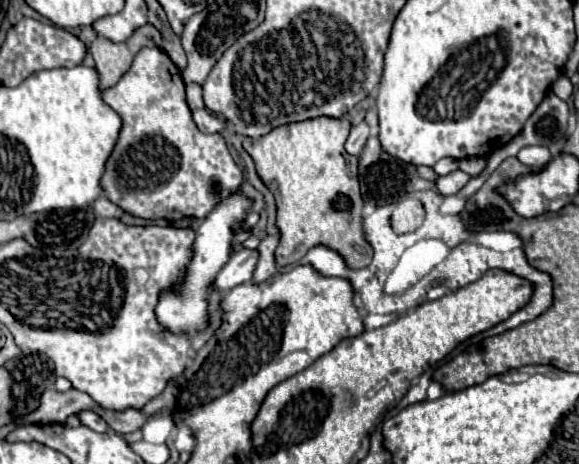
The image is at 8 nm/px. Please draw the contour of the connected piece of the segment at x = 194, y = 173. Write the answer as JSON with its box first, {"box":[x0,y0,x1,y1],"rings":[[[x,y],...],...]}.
{"box":[100,48,242,222],"rings":[[[142,48],[118,84],[102,92],[102,100],[120,116],[122,130],[106,162],[100,186],[104,196],[130,216],[164,218],[168,222],[188,216],[206,218],[222,198],[242,184],[242,172],[232,160],[224,138],[196,130],[184,98],[182,74],[162,48]]]}

